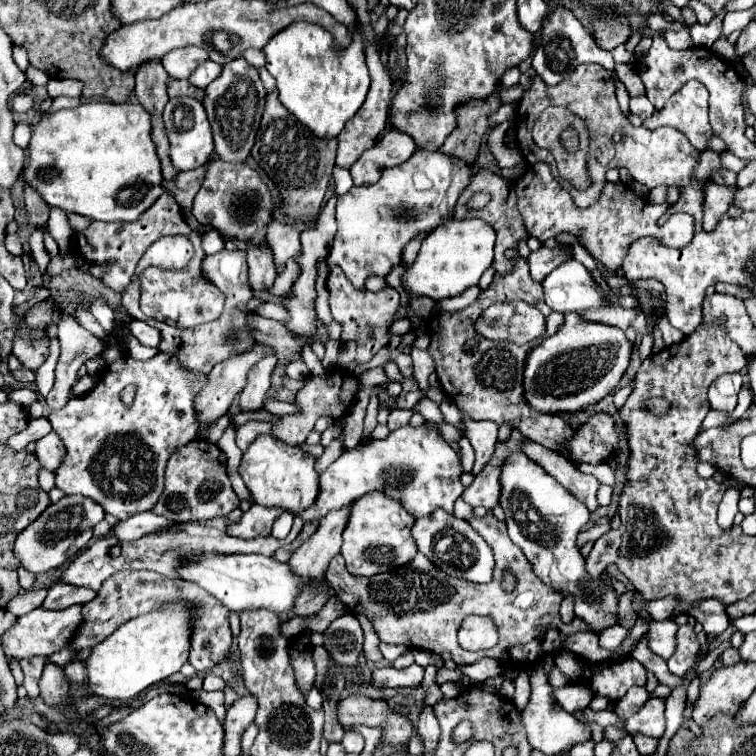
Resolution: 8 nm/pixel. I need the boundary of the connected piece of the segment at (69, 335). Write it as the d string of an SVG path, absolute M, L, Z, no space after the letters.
M62 314L58 318L58 340L62 352L56 366L56 384L52 392L44 398L50 410L60 410L62 406L66 406L68 392L76 384L78 368L88 358L104 352L104 342L84 330L70 314Z

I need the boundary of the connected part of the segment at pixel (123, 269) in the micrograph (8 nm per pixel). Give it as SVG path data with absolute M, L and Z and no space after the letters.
M162 194L154 202L154 206L150 206L150 210L146 210L134 222L114 222L114 224L90 222L90 226L80 230L76 236L76 252L80 256L84 256L86 262L90 262L90 264L106 266L106 272L100 276L102 284L116 292L122 292L130 284L130 278L134 276L138 260L144 256L144 252L150 248L150 244L156 242L158 238L168 236L168 234L184 234L190 238L190 242L194 244L196 250L202 250L200 236L184 222L180 212L182 210L178 210L178 204L174 202L174 198L170 198L170 194Z

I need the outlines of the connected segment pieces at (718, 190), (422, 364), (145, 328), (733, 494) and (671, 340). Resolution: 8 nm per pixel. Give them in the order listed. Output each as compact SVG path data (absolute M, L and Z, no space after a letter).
M712 180L704 186L704 230L710 232L720 222L722 214L728 212L728 206L732 202L734 188L718 186Z
M412 348L412 368L414 368L414 378L422 390L430 388L428 376L434 372L434 360L426 350L416 350Z
M132 320L132 322L130 322L130 332L132 332L132 334L138 338L138 342L144 344L144 346L158 348L158 344L160 344L160 340L162 340L162 336L160 336L160 332L158 332L156 328L152 328L152 326L148 326L146 322L140 322L140 320Z
M728 488L722 502L720 502L720 508L718 508L718 524L722 524L724 528L730 528L732 522L734 522L734 516L738 512L736 504L738 504L738 498L740 498L740 490L738 488Z
M666 316L664 318L660 318L658 320L658 328L662 330L662 336L664 336L664 342L670 346L670 344L676 344L678 340L682 340L682 332L680 330L674 330L670 324L668 324L668 320L666 320Z

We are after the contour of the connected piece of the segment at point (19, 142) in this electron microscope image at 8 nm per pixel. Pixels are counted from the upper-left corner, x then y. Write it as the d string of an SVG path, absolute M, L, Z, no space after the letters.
M23 121L15 125L13 131L13 141L17 146L20 146L22 149L26 149L31 135L31 126L27 122Z

